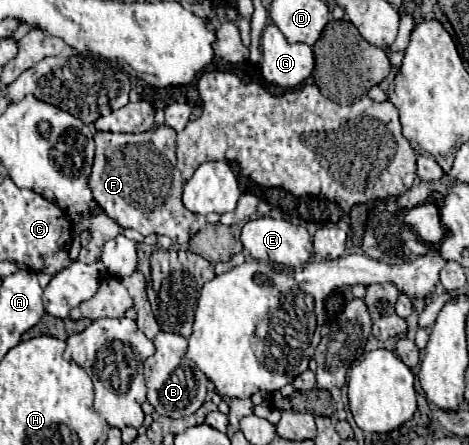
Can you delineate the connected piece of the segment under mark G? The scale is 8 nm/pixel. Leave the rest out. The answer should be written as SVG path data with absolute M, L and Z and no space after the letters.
M271 23L261 37L261 75L279 87L295 89L311 77L315 67L313 49L303 43L287 43L281 31Z

